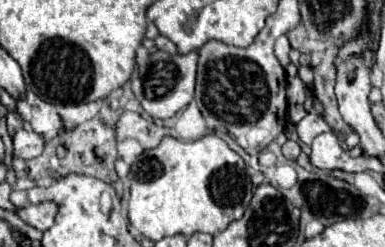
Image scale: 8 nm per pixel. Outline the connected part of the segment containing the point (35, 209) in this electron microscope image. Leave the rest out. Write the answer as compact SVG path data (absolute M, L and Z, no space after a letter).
M42 202L36 206L28 206L18 210L18 216L28 222L30 226L38 228L38 230L48 230L54 224L54 216L56 216L56 204L54 202Z

